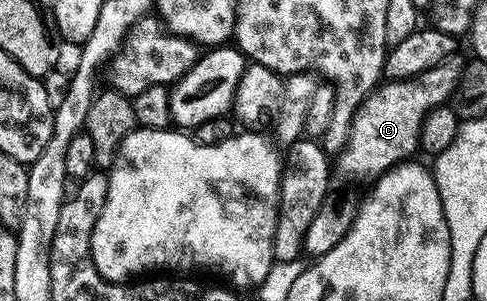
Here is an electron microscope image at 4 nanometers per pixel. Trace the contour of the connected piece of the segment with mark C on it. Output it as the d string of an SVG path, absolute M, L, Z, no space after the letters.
M455 55L444 59L444 63L436 63L436 67L428 67L428 71L417 73L415 77L387 80L368 94L352 119L346 148L337 154L337 172L339 169L346 177L369 182L395 165L409 162L413 158L410 156L419 152L420 127L427 111L449 102L462 74L464 61L460 58Z

